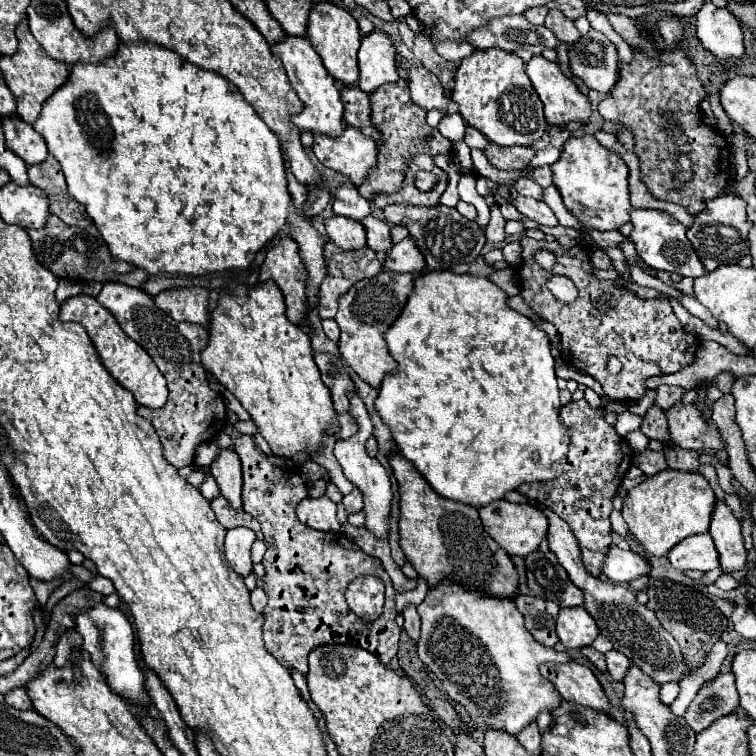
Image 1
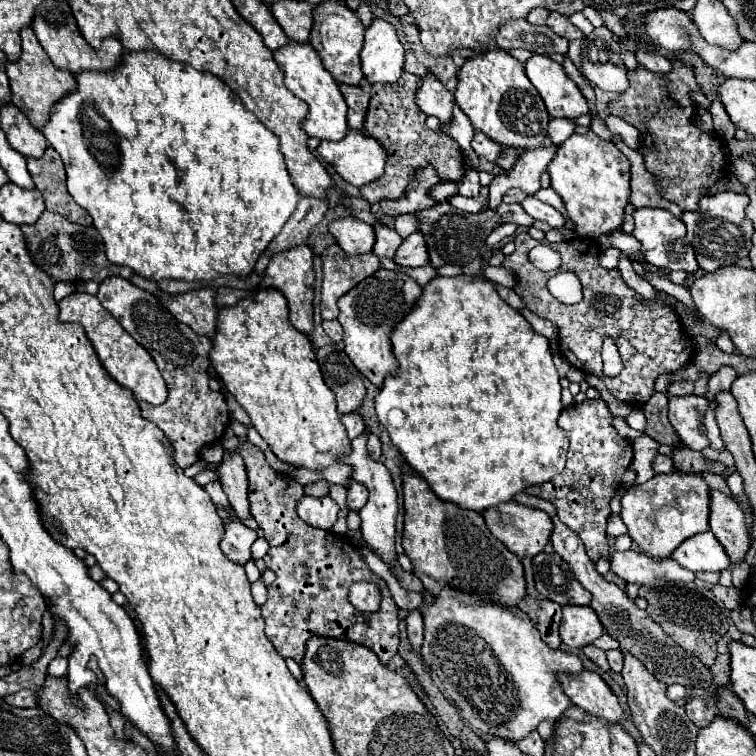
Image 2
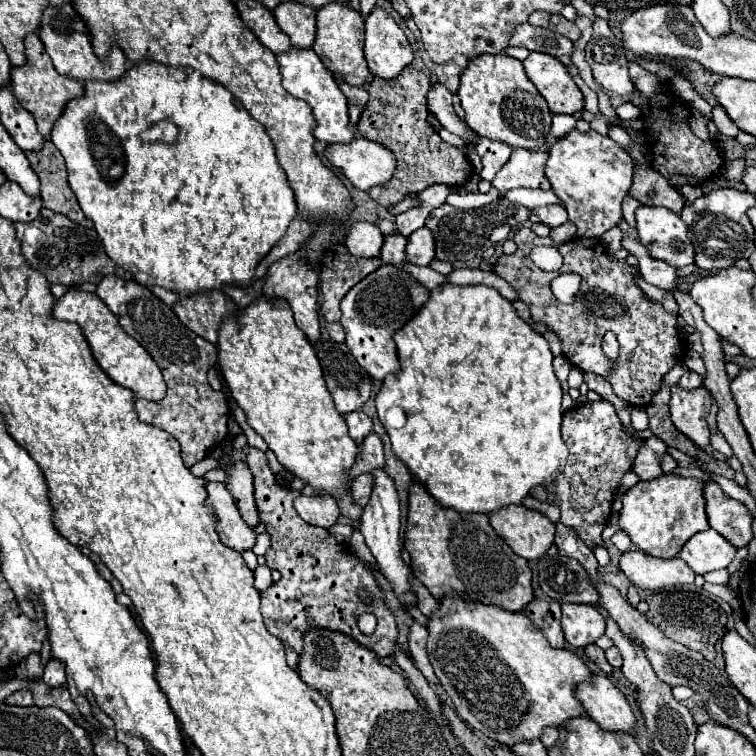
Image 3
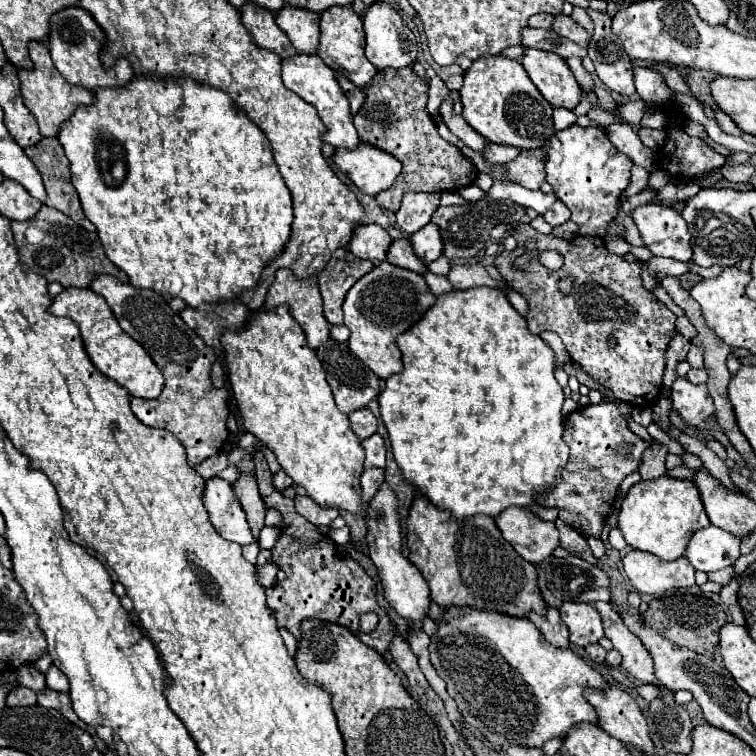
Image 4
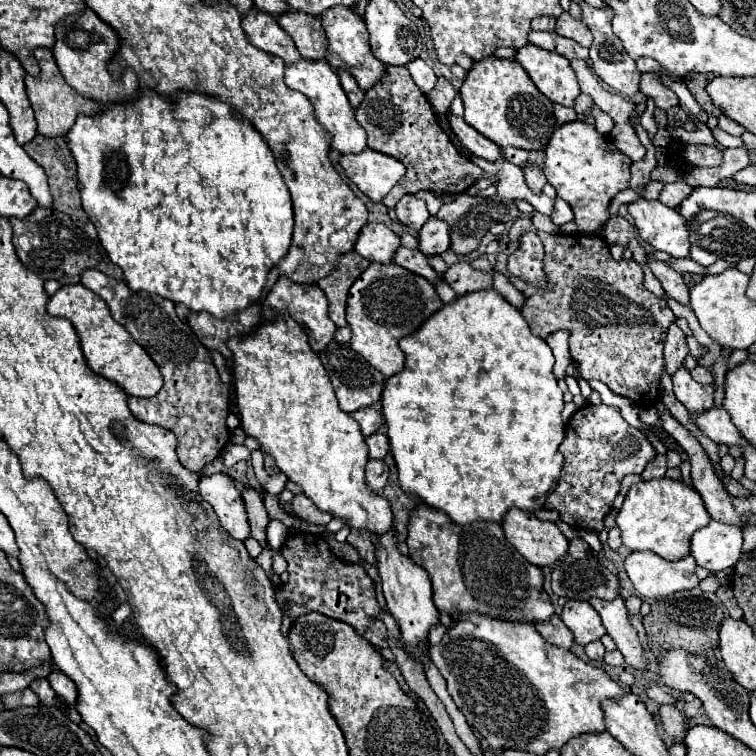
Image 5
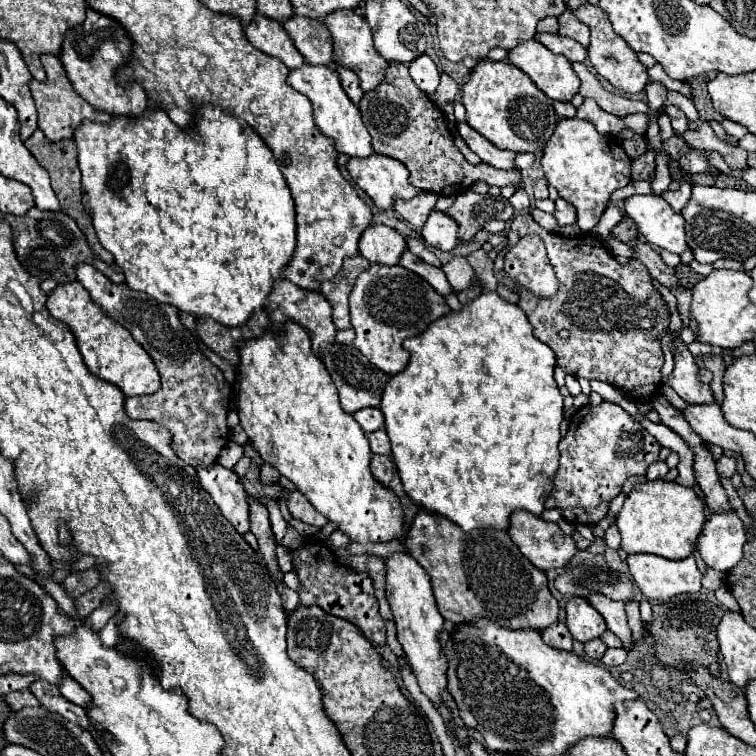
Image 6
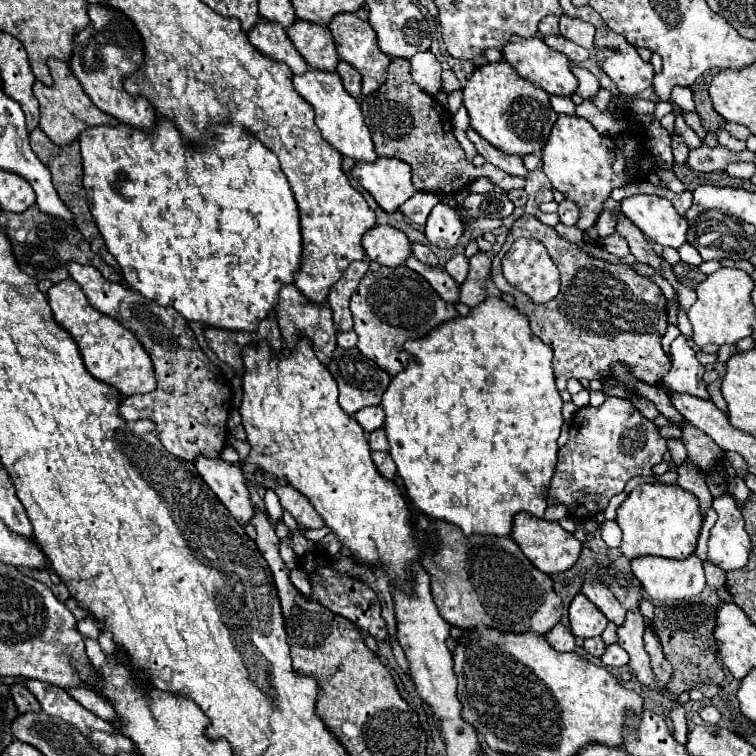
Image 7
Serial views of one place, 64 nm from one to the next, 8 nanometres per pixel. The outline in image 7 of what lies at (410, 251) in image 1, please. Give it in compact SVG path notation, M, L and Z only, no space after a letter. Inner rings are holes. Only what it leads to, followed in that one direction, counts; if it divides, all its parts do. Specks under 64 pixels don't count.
M440 202L432 208L424 234L430 244L438 248L454 248L458 244L458 238L464 232L464 224L456 212L456 208Z

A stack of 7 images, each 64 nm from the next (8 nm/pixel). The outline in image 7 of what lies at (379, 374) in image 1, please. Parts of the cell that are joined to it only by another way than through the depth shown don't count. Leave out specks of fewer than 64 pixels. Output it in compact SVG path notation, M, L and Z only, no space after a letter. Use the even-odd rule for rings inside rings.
M370 262L366 276L360 280L360 286L350 300L350 310L354 316L354 332L358 334L358 350L376 364L380 364L380 368L384 368L390 376L396 376L406 368L406 352L402 348L406 340L428 336L440 324L458 318L458 310L454 308L454 304L444 302L418 272L412 272L408 266L388 268L378 262Z

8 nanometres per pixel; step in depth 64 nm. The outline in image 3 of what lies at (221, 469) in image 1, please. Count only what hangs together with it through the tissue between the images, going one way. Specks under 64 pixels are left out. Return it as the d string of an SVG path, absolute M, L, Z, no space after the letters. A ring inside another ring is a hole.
M236 462L232 470L228 470L226 488L234 496L234 502L240 508L244 522L250 528L256 528L260 524L260 516L258 516L256 498L254 498L254 476L244 462Z

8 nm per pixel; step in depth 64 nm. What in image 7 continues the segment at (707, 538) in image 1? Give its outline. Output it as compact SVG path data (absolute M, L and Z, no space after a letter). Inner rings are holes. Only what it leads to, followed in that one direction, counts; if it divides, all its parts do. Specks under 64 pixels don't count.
M726 492L714 500L718 520L710 530L708 558L722 570L740 570L752 552L752 540L744 528L742 512L736 500Z

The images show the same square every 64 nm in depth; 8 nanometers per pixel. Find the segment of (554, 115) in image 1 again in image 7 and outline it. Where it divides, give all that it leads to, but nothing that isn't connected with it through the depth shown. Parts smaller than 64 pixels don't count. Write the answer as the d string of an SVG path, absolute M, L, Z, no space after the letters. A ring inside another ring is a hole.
M512 36L512 40L502 48L502 58L526 80L536 84L548 94L558 94L558 96L570 96L576 92L578 80L570 72L570 62L564 54L556 52L554 48L548 48L540 36L534 38L520 38Z

